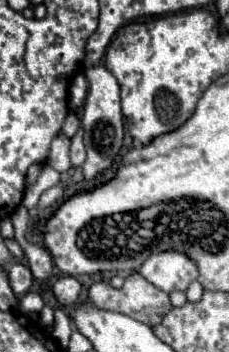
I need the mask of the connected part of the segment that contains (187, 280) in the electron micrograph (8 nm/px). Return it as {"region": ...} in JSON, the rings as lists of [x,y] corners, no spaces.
{"region":[[[177,250],[151,254],[139,268],[139,274],[163,292],[187,290],[187,286],[197,278],[199,270],[195,260]]]}

